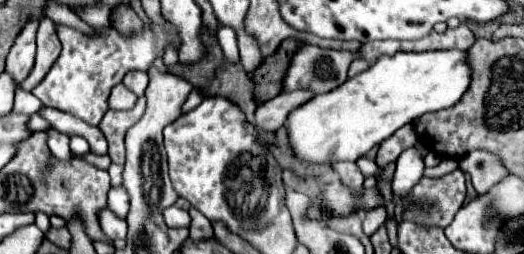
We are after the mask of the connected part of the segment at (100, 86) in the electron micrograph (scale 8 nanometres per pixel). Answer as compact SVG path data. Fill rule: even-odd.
M57 24L59 40L63 44L63 52L57 58L57 62L51 66L49 74L41 80L39 86L35 86L31 92L45 104L57 110L63 110L67 114L73 114L81 118L83 122L97 126L105 114L107 96L115 84L123 80L123 76L133 70L147 70L157 56L163 54L165 44L175 42L179 46L179 36L175 26L145 26L141 34L133 34L131 38L121 36L113 28L109 28L105 34L97 32L93 40L89 40L85 34Z

